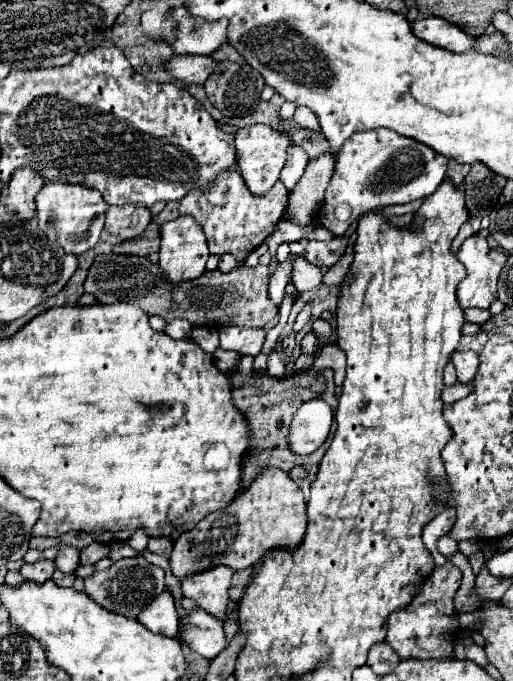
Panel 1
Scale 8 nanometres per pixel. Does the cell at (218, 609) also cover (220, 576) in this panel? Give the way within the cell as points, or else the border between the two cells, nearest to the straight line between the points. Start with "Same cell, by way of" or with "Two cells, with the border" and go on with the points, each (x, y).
Same cell, by way of (217, 593)

